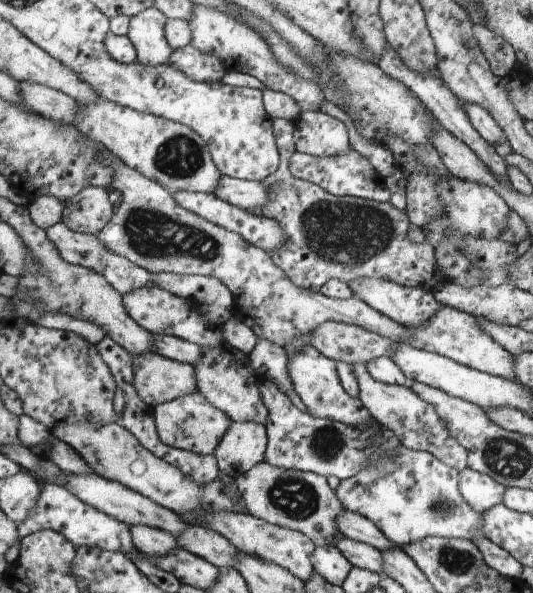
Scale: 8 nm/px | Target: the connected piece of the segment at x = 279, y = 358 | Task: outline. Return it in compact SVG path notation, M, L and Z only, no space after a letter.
M259 340L248 357L251 359L252 369L255 369L262 381L274 382L285 393L295 391L288 371L289 355L285 348L268 340Z

